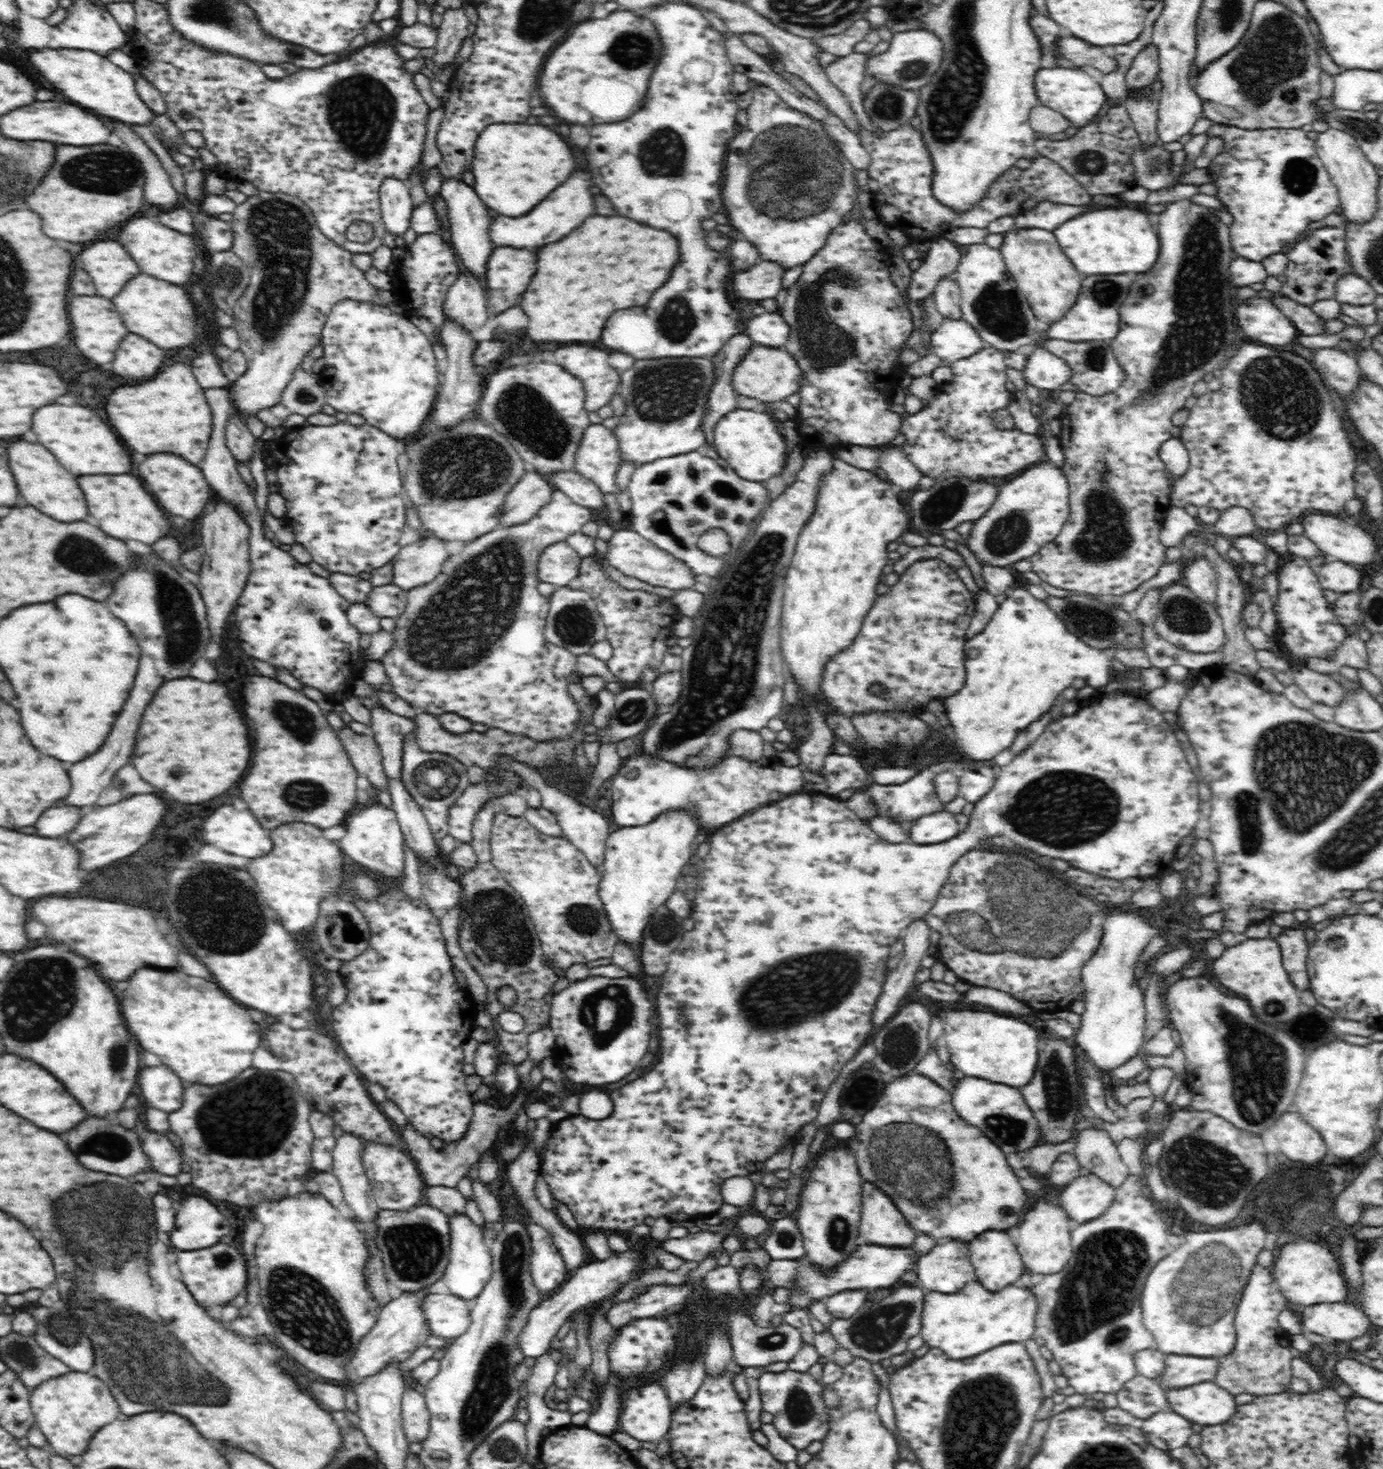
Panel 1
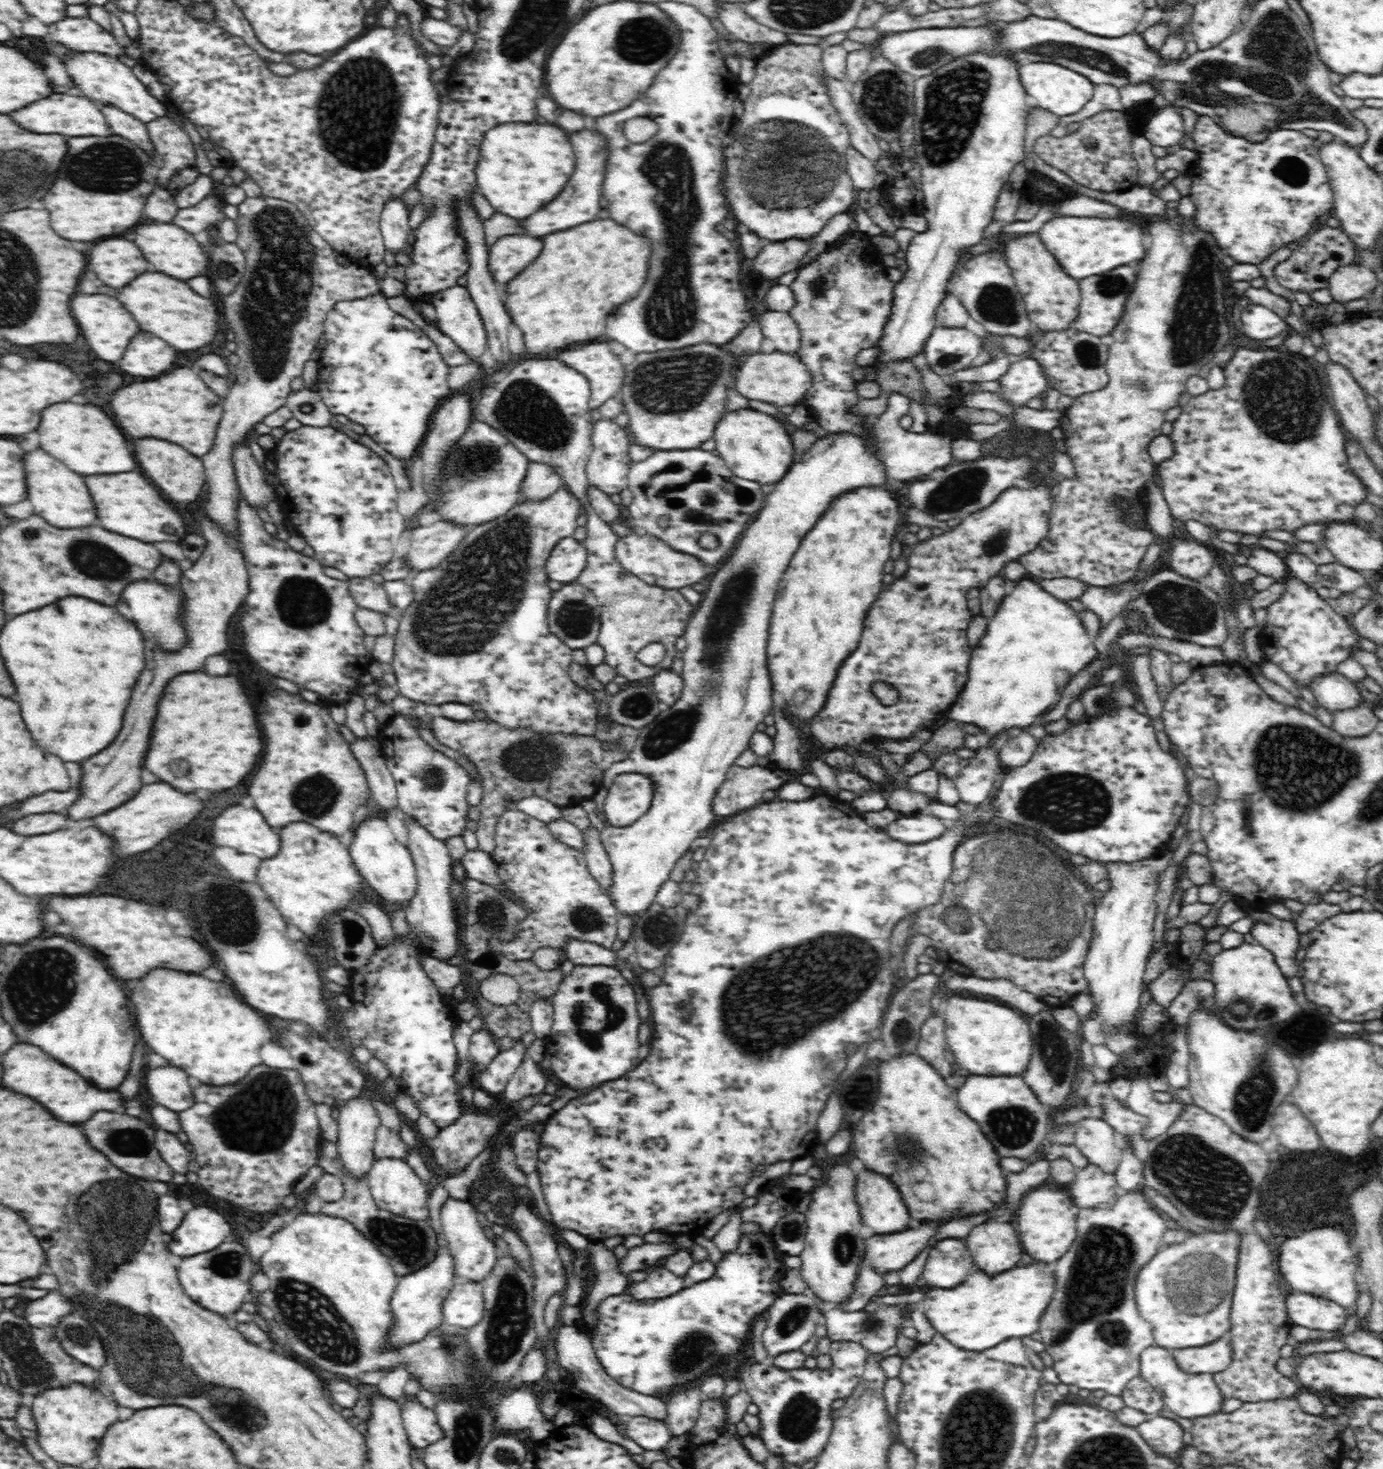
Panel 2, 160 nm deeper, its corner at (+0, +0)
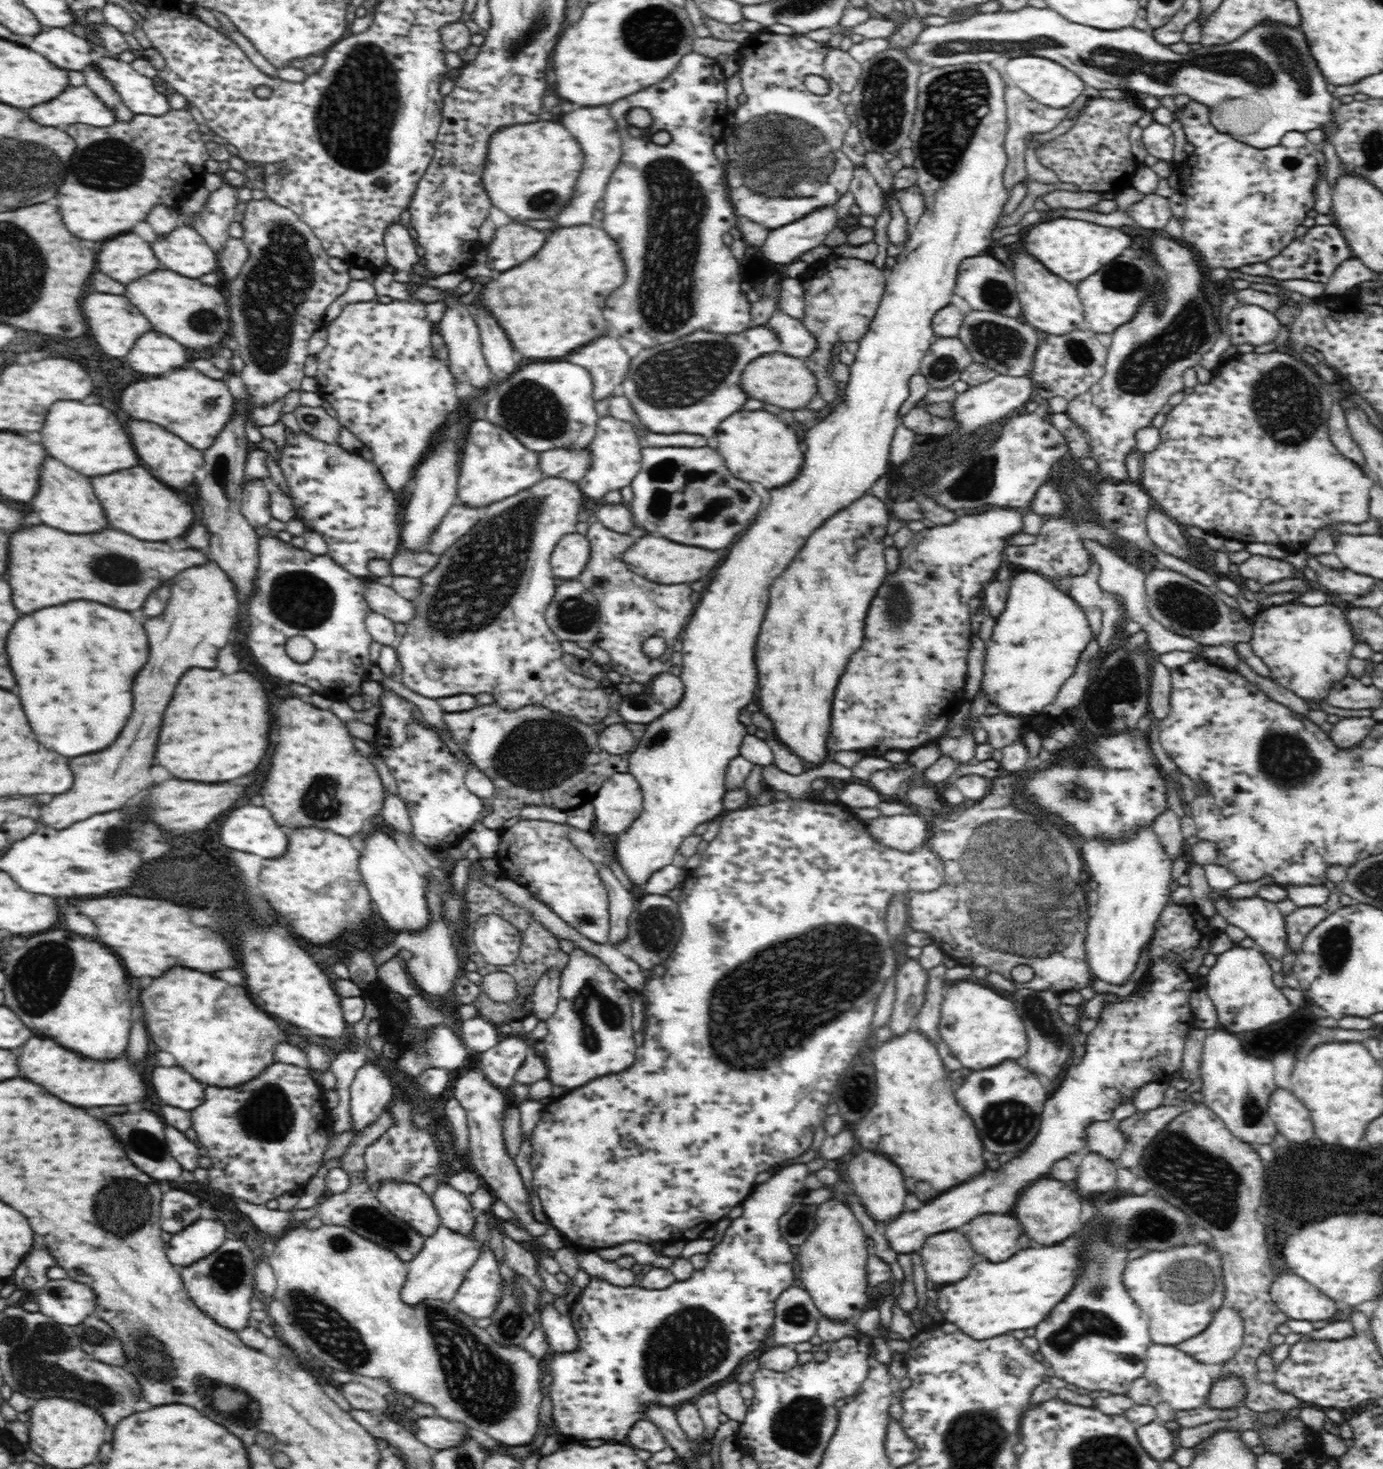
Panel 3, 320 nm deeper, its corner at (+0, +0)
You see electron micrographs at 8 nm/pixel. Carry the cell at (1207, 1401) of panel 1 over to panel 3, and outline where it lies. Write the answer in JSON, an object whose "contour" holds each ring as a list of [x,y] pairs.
{"contour":[[[1156,1343],[1145,1350],[1144,1365],[1143,1377],[1156,1389],[1160,1400],[1169,1404],[1175,1412],[1192,1411],[1208,1405],[1208,1396],[1217,1380],[1218,1366],[1196,1363],[1176,1346]]]}

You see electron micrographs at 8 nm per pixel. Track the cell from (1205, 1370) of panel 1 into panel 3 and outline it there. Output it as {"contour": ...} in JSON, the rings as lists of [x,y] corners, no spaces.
{"contour":[[[1222,1306],[1202,1334],[1176,1347],[1196,1363],[1222,1366],[1239,1352],[1244,1336],[1242,1323],[1233,1310]]]}

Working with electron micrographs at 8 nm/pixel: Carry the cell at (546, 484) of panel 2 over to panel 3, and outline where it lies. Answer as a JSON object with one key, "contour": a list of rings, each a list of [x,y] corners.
{"contour":[[[548,450],[537,456],[537,470],[544,479],[559,478],[577,483],[589,465],[589,450]]]}

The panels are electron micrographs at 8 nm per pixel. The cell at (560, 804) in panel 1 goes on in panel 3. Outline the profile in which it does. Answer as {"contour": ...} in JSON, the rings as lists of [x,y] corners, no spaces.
{"contour":[[[598,863],[596,866],[598,877],[609,896],[610,942],[619,946],[626,940],[629,932],[628,918],[634,910],[633,894],[614,876],[611,865]]]}

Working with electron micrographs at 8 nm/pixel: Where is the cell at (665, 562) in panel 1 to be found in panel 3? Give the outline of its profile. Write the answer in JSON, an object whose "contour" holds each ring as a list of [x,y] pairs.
{"contour":[[[642,536],[625,548],[623,561],[628,570],[635,572],[640,577],[658,584],[682,584],[682,582],[696,582],[712,572],[716,564],[722,560],[718,552],[700,552],[700,548],[684,548],[680,544],[672,544],[664,538]]]}

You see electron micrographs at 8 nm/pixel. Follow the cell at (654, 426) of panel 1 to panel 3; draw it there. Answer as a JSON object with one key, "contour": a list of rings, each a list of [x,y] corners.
{"contour":[[[768,327],[748,328],[742,336],[734,334],[722,336],[699,331],[692,336],[686,336],[678,342],[644,348],[636,358],[631,358],[628,374],[622,385],[624,396],[630,402],[636,421],[639,421],[649,434],[698,434],[710,436],[716,432],[716,426],[728,418],[730,414],[738,412],[746,402],[746,396],[740,388],[740,372],[744,366],[754,360],[756,356],[770,354],[779,350],[776,335]]]}

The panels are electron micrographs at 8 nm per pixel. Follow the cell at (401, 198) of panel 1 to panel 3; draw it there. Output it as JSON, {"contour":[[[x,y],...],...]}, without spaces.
{"contour":[[[400,221],[391,222],[383,234],[383,248],[388,266],[394,269],[394,281],[400,284],[411,283],[420,257],[416,254],[416,242],[410,236],[410,229]]]}

